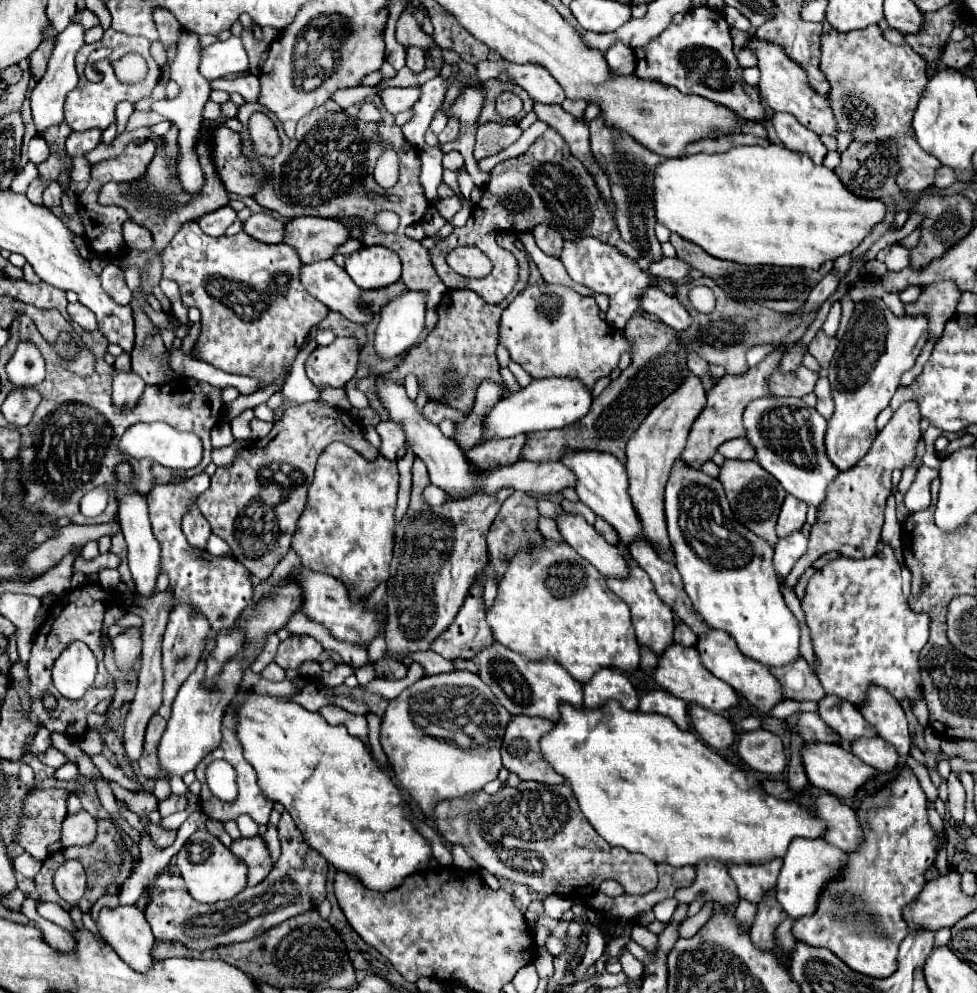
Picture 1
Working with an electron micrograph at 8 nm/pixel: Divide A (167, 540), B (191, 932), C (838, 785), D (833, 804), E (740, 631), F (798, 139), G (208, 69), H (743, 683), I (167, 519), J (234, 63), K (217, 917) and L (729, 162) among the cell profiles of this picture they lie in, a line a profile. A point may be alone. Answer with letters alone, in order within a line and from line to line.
A I
B K
C
D
E
F
G J
H
L

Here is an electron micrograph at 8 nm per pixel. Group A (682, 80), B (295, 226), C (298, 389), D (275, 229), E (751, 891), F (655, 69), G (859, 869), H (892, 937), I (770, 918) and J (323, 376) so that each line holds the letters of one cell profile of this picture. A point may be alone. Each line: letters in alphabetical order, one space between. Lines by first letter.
A F
B
C
D
E
G H
I
J

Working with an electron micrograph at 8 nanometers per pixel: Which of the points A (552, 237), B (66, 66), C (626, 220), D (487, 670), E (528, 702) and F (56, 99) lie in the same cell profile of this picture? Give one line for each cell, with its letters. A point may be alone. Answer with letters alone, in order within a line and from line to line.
A
B F
C
D E

